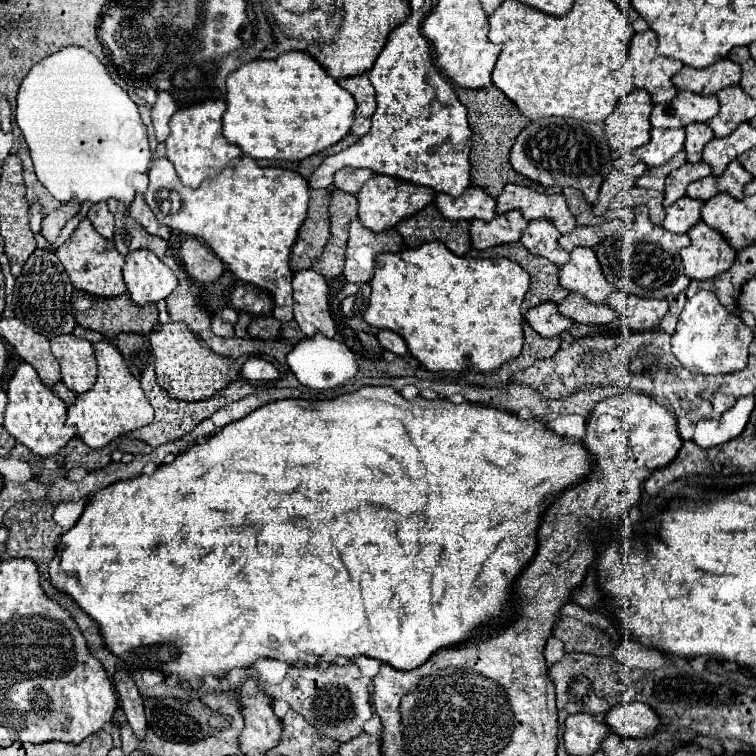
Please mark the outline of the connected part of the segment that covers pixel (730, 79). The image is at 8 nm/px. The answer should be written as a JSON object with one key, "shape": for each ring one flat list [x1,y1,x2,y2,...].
{"shape":[[724,58,702,70,684,66,678,74,672,76,672,82,678,90,690,90,696,94,716,94,726,86,736,86,740,82,740,76,740,66]]}

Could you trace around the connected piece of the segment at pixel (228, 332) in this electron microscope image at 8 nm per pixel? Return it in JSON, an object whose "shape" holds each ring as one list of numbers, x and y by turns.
{"shape":[[216,316,216,318,212,318,212,332,214,332,216,336,230,338,230,336,234,336,234,324,230,324,230,322,222,320,220,316]]}

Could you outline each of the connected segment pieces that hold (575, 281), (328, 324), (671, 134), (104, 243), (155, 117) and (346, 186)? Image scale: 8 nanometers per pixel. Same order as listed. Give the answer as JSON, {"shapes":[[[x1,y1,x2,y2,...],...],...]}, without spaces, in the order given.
{"shapes":[[[574,248,570,260,560,266,560,284,570,292,580,292,594,304,606,304,608,294,614,290,596,260,592,248]],[[300,270,292,276,292,288,294,288,294,320,298,328,310,338,314,334,324,334,326,338,332,338,336,334,334,320,328,312,328,286,326,280,314,272,314,270]],[[652,128,650,134,650,142,637,149,638,152,642,152,640,160,647,166,660,166,684,148,684,128]],[[84,218,76,226,72,236,56,250,56,256,64,264,64,270,70,276,70,282,74,288,96,296,120,296,126,292,126,284,122,280,124,256,114,248,112,240,98,236,98,232,94,230,88,218]],[[158,92,158,100,152,106,152,124,154,124,154,130,156,130,158,142,164,142,168,138,168,134,170,134,168,120,174,112,176,112,176,102,170,96,170,92]],[[342,168,334,176,334,186,342,192,356,194,366,180,370,180,374,174,366,168]]]}

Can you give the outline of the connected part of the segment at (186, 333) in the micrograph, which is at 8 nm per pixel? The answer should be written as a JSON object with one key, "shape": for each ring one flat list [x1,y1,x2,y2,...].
{"shape":[[168,322,154,328,154,332,150,334,150,346,156,358,158,384,168,392,170,398,186,402,206,400,214,392,222,390,228,382,238,380,240,368,244,364,242,360,230,360,214,354,210,348,204,348,200,340,182,322]]}

